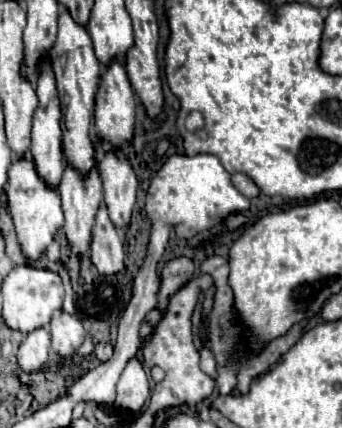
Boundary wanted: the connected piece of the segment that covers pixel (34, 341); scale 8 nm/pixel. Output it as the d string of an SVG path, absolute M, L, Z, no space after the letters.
M35 328L33 332L23 336L23 342L19 346L17 352L17 360L19 366L25 372L37 372L47 364L47 356L49 356L49 348L51 348L51 336L45 328Z

